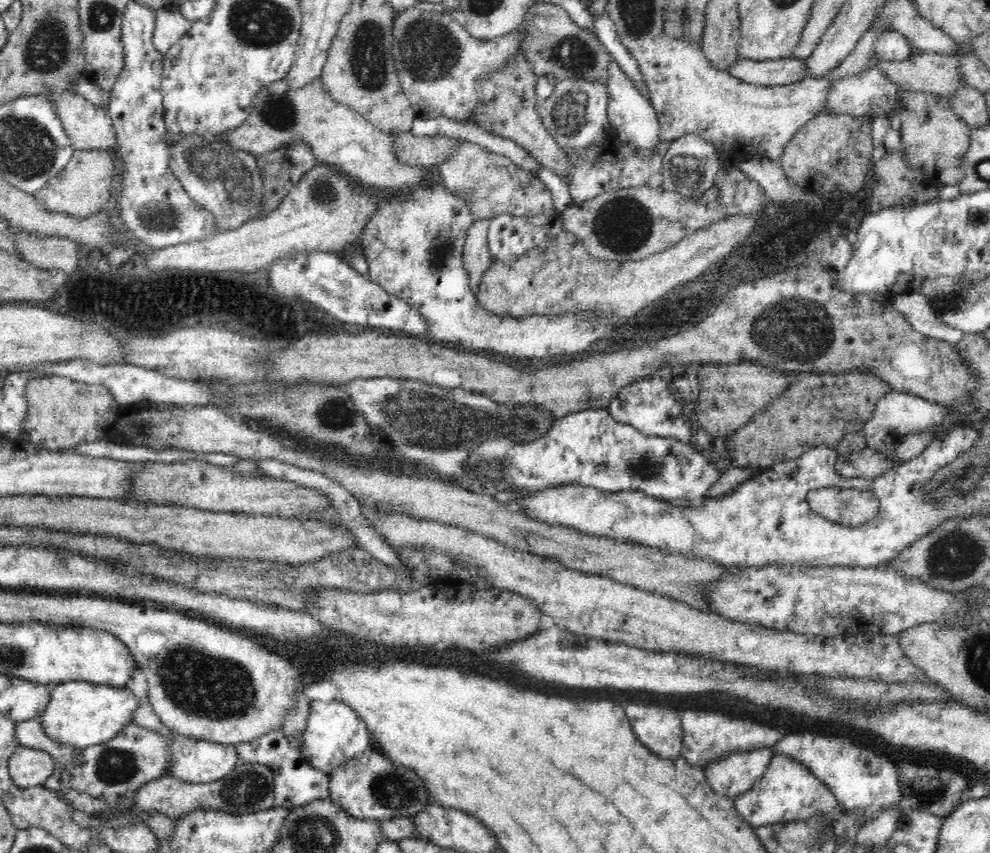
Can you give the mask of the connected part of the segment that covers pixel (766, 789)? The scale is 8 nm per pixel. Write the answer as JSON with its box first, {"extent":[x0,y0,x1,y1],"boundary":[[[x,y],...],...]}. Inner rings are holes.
{"extent":[735,753,844,828],"boundary":[[[776,753],[771,758],[766,773],[758,778],[752,789],[735,799],[735,807],[754,828],[783,821],[810,820],[814,816],[821,816],[826,824],[834,824],[844,814],[832,791],[806,765],[782,753]]]}

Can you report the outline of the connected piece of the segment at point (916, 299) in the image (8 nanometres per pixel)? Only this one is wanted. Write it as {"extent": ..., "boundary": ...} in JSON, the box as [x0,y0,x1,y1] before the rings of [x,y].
{"extent":[890,293,965,345],"boundary":[[[905,293],[890,297],[891,304],[896,311],[906,317],[912,328],[924,336],[937,340],[944,340],[956,345],[965,338],[965,333],[956,328],[950,328],[942,321],[938,321],[936,313],[927,299],[917,293]]]}

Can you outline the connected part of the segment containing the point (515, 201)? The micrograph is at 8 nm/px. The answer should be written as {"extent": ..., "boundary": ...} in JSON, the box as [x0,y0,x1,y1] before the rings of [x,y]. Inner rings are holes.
{"extent":[436,142,555,220],"boundary":[[[458,142],[458,150],[436,166],[443,185],[458,198],[470,202],[470,212],[475,220],[496,216],[536,216],[555,210],[554,199],[537,173],[523,170],[504,155],[489,152],[476,143]]]}

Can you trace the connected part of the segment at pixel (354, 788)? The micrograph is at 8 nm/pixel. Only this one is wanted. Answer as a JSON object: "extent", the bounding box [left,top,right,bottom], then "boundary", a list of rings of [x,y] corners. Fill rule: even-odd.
{"extent":[329,747,431,822],"boundary":[[[371,747],[329,775],[329,800],[357,819],[382,822],[392,818],[414,817],[431,806],[431,794],[414,770],[396,766],[384,753]]]}

